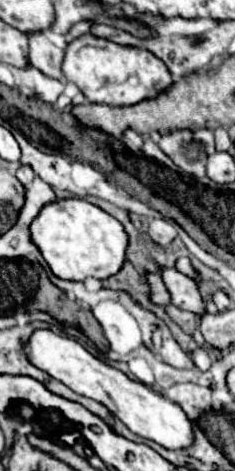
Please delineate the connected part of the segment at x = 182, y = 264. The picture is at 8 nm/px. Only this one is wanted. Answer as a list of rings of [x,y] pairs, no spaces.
[[[179,258],[179,260],[175,262],[175,268],[177,268],[177,272],[181,272],[181,274],[185,274],[185,276],[193,278],[197,284],[201,282],[201,278],[199,278],[199,272],[197,272],[197,270],[191,266],[189,258]]]

